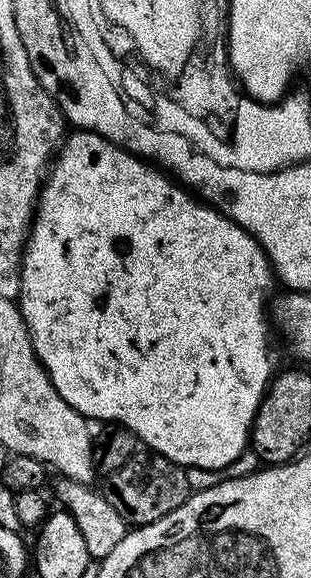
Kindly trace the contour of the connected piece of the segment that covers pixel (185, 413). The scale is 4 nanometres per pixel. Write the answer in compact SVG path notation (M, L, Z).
M74 131L63 140L48 172L45 174L41 190L36 202L36 212L30 222L26 244L22 250L22 278L20 287L22 292L18 294L16 301L22 310L22 317L26 320L26 329L30 332L32 347L36 351L38 361L46 368L46 373L52 379L52 387L66 400L77 413L81 413L87 419L102 421L101 423L113 423L123 425L137 435L139 442L147 450L156 452L162 457L167 457L169 461L175 461L177 465L192 468L206 468L219 471L226 471L233 461L248 449L248 438L250 428L254 425L254 416L258 410L258 405L262 401L262 396L275 376L274 361L270 358L270 341L266 338L266 321L268 325L268 313L262 310L262 304L266 301L266 281L262 278L262 265L264 269L264 254L261 249L251 247L246 249L248 234L236 222L229 221L223 213L207 205L205 201L199 199L191 190L183 187L177 180L171 179L161 168L147 163L143 158L127 153L119 145L113 145L110 141L103 139L99 133L89 131Z

